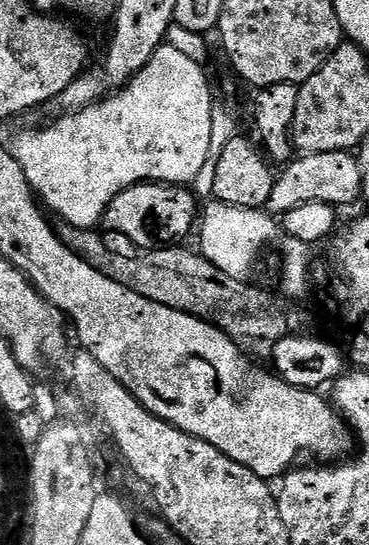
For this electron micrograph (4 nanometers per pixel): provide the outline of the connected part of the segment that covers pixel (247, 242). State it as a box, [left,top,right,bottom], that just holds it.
[198,200,282,281]

